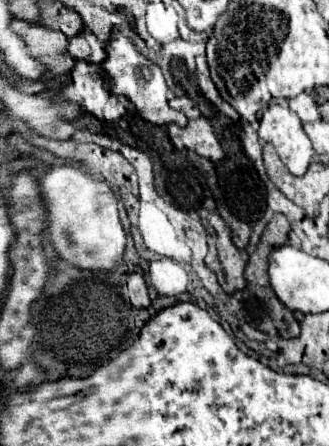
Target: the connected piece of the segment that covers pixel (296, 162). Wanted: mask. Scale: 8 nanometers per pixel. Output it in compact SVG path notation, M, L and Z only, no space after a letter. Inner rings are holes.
M269 105L259 121L259 137L275 147L293 175L303 175L313 161L313 147L301 127L301 119L287 105Z

